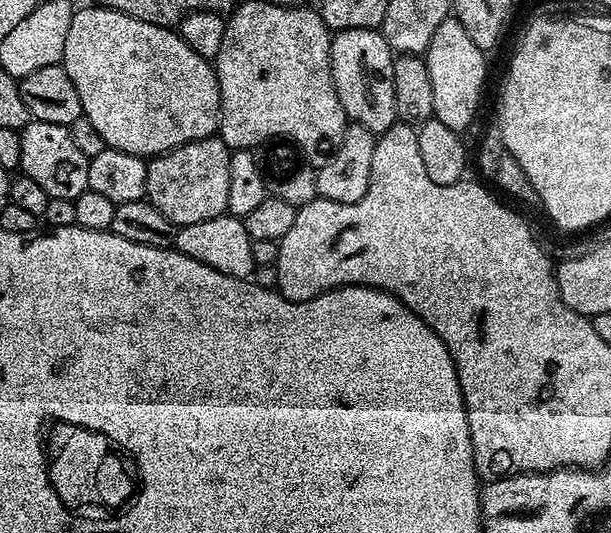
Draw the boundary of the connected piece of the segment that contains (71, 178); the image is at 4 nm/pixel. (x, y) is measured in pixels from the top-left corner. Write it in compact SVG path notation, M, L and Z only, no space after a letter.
M32 118L19 129L19 134L22 138L22 162L19 171L34 178L34 182L38 182L42 190L46 190L49 198L76 200L78 194L88 191L89 157L84 156L78 146L74 146L74 138L70 138L65 125Z

